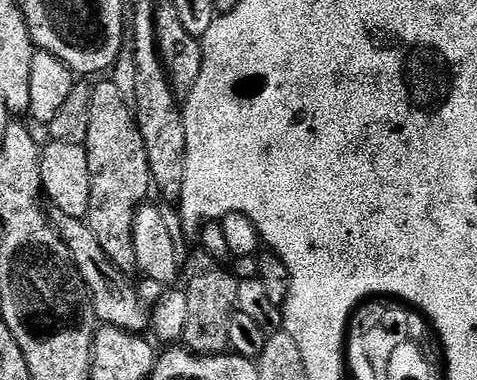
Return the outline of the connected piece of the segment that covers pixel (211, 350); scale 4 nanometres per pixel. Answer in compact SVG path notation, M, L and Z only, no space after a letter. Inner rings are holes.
M196 252L187 257L182 268L182 289L186 296L187 317L183 347L197 356L219 356L229 351L228 331L231 316L237 311L236 299L240 281L232 275L227 267L224 268L208 252Z

